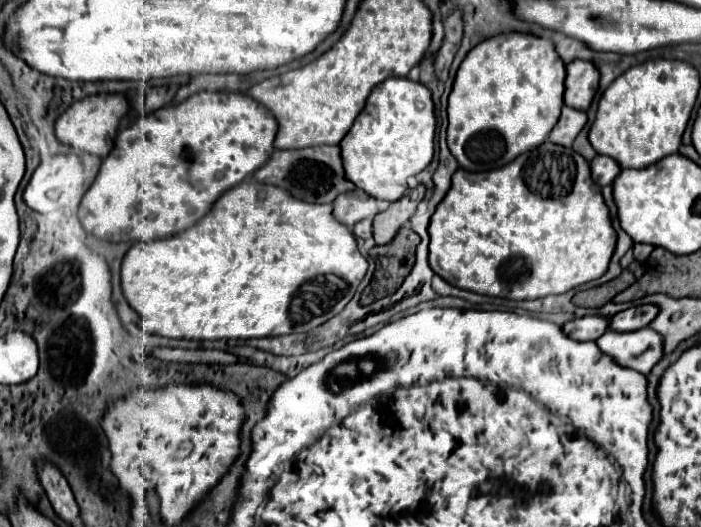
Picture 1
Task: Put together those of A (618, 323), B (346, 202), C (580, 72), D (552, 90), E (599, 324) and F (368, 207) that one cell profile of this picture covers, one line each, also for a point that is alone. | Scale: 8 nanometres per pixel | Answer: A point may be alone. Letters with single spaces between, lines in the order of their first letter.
A
B F
C
D
E

